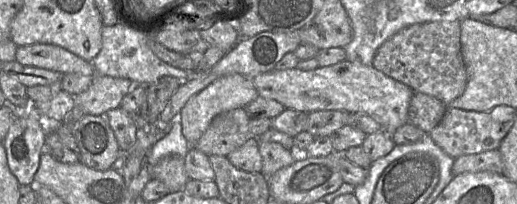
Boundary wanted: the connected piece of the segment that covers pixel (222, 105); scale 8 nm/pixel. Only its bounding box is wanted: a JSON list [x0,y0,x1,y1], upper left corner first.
[177,74,259,145]

